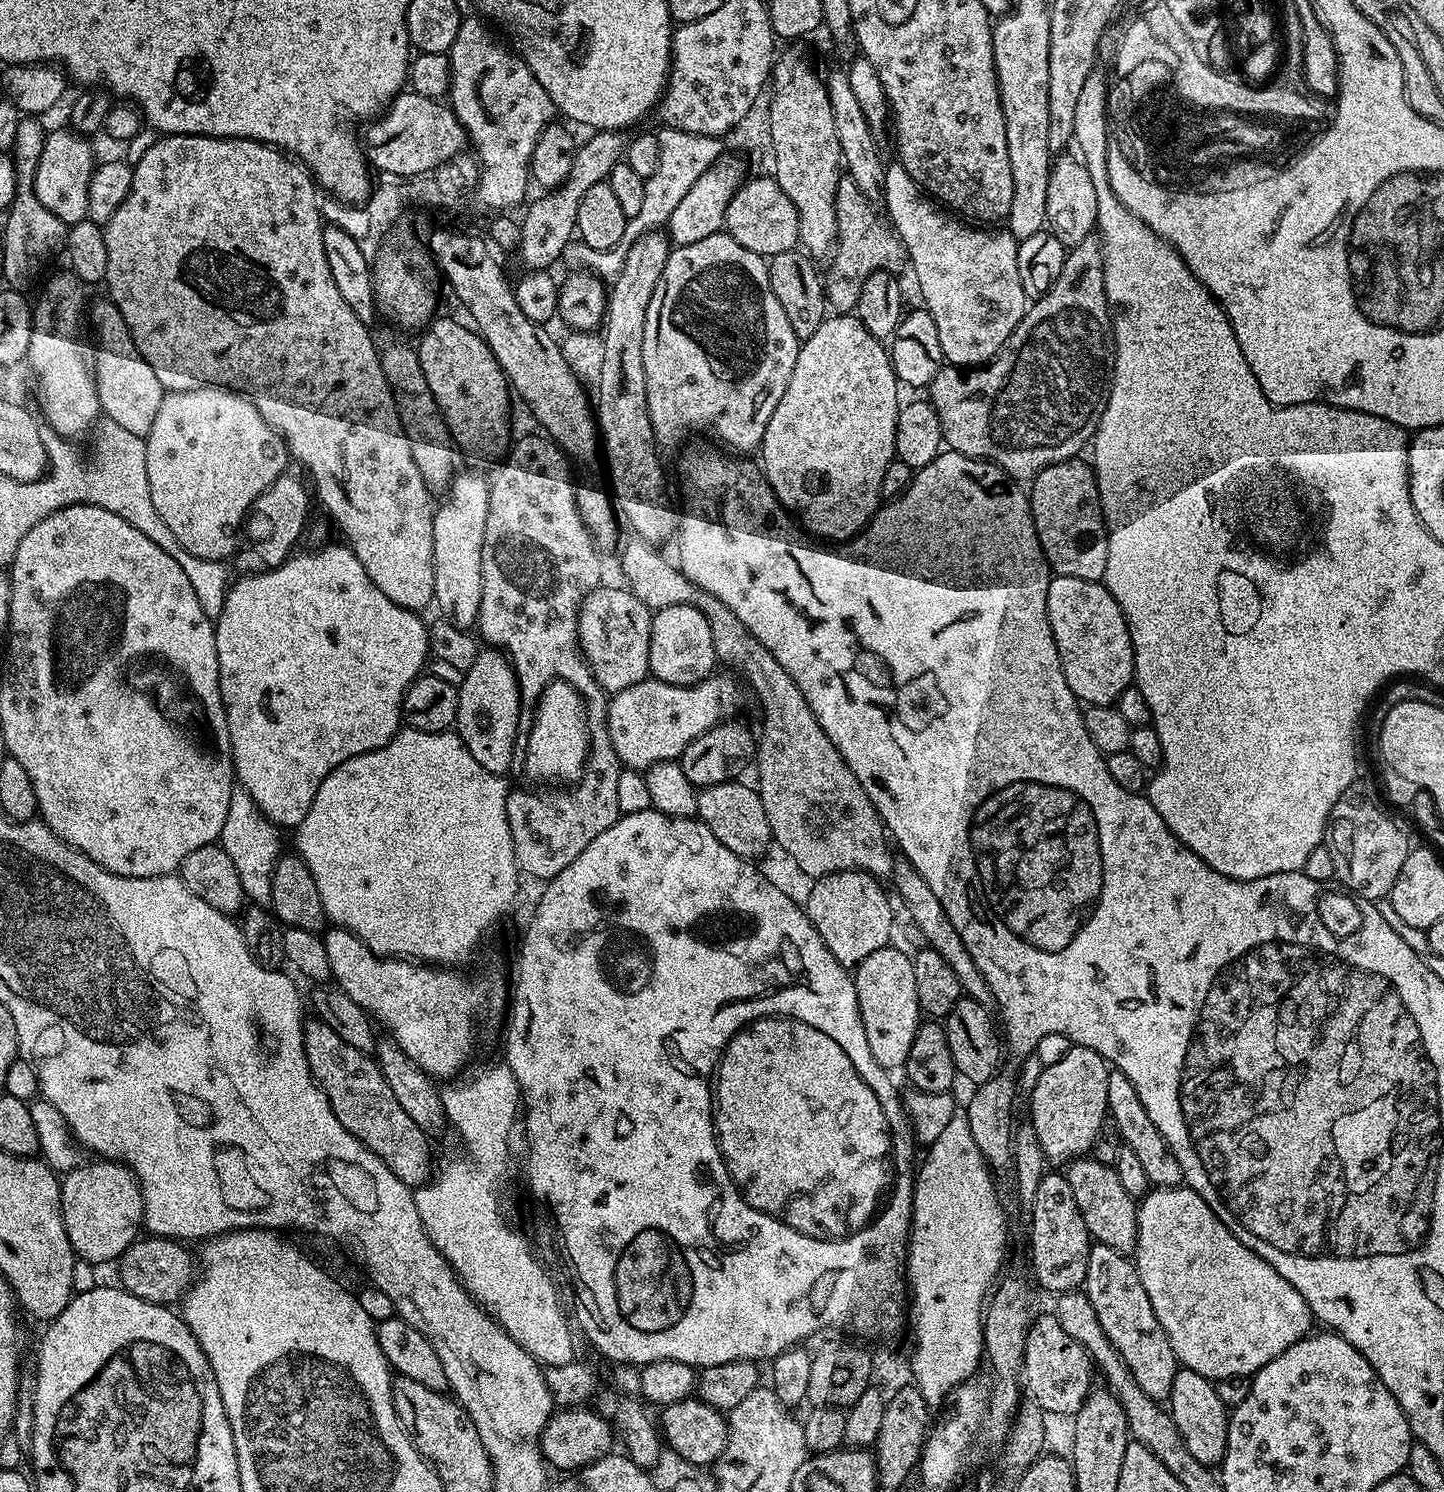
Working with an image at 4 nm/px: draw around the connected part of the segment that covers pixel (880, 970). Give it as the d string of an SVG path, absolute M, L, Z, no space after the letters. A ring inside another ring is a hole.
M889 946L882 950L874 950L874 954L862 958L862 962L854 968L858 1010L862 1018L862 1026L866 1030L866 1042L870 1046L870 1054L874 1054L876 1061L889 1070L903 1069L907 1065L910 1046L914 1046L914 1034L922 1023L918 985L914 982L912 962L911 955Z

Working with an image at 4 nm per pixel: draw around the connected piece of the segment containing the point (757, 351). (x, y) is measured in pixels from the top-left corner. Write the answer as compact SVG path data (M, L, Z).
M724 230L699 242L673 247L662 278L654 286L642 334L648 409L657 441L667 449L682 443L687 432L708 431L733 453L755 453L766 434L766 422L770 422L774 406L786 394L786 382L794 374L801 343L778 298L774 298L774 290L770 290L765 257L748 250Z

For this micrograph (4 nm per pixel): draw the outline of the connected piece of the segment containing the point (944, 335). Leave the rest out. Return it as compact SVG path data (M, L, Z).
M899 162L889 163L885 167L882 187L883 211L904 244L905 253L910 257L910 266L914 274L918 274L918 282L922 282L924 308L933 316L938 328L943 359L952 366L987 365L1004 347L1018 322L1022 322L1030 304L1018 278L1018 242L1007 230L987 232L984 229L987 227L973 226L949 214L939 203L925 198L920 185L914 182L914 178L910 178L908 171Z

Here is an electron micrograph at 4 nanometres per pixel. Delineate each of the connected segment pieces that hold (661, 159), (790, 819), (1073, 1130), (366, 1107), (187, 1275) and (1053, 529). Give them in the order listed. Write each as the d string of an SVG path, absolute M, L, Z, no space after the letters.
M661 127L656 132L658 138L658 170L650 174L650 178L644 182L646 195L642 201L642 211L628 218L628 225L624 231L623 243L625 245L643 236L645 232L659 229L667 225L670 214L674 214L674 206L686 198L686 190L710 170L722 155L721 141L715 136L703 136L702 134L690 134L686 130Z
M635 534L629 535L629 540L624 545L621 543L620 548L620 572L624 575L623 583L627 589L635 594L645 606L651 610L665 608L666 606L694 606L694 610L698 610L702 614L702 618L706 618L710 622L710 638L714 638L714 650L717 654L728 652L728 660L732 663L731 671L733 673L741 672L745 680L756 691L756 696L760 699L760 706L764 710L764 726L760 732L758 730L758 743L754 748L754 769L756 768L757 780L754 780L755 787L758 789L762 798L762 806L766 809L766 822L770 822L770 830L772 831L772 839L775 847L780 847L806 875L811 878L819 878L829 876L835 872L866 872L869 876L877 878L886 878L893 875L894 857L892 858L890 848L890 840L886 835L884 823L880 821L880 816L876 813L876 807L870 802L870 798L866 794L866 790L862 790L862 782L858 782L858 778L854 778L854 770L850 770L850 766L846 766L846 762L842 758L842 754L838 754L838 750L834 746L834 742L830 742L830 738L826 738L826 734L822 730L822 726L818 726L818 722L814 718L814 714L810 710L810 706L806 702L806 698L802 694L802 690L798 690L798 686L794 682L794 678L790 678L790 674L786 674L786 670L782 670L782 666L778 666L778 658L774 658L774 654L770 654L770 650L766 650L766 646L762 646L762 642L758 642L758 638L754 638L754 634L750 634L750 630L746 630L746 626L742 626L742 621L734 614L734 610L730 610L730 606L723 605L718 602L718 598L714 598L714 594L710 594L706 590L702 590L694 582L690 582L690 578L686 578L686 574L682 574L679 567L675 563L668 564L668 560L663 556L663 551L657 547L647 544L642 538Z
M1081 1044L1073 1046L1059 1062L1041 1067L1038 1082L1030 1090L1030 1096L1032 1096L1030 1123L1037 1132L1042 1154L1049 1165L1064 1166L1073 1160L1087 1157L1091 1153L1094 1138L1108 1116L1106 1082L1109 1071L1110 1065L1103 1056L1099 1056L1094 1050Z
M308 1018L304 1021L304 1049L306 1050L306 1062L310 1066L310 1074L316 1079L316 1085L326 1094L326 1098L338 1118L338 1122L342 1122L342 1126L346 1126L346 1130L350 1134L354 1134L354 1138L358 1138L358 1142L362 1142L367 1146L375 1156L382 1158L382 1162L386 1162L388 1169L390 1169L407 1188L415 1190L419 1188L420 1185L427 1184L434 1172L434 1164L432 1168L432 1148L428 1145L428 1140L430 1140L429 1133L423 1132L418 1126L418 1122L413 1122L413 1120L407 1116L406 1110L402 1110L402 1105L398 1103L398 1098L394 1098L394 1090L390 1090L390 1086L386 1086L386 1078L382 1074L382 1070L376 1065L375 1059L373 1059L371 1055L354 1050L354 1046L350 1046L350 1042L342 1042L342 1038L338 1038L338 1034L334 1034L334 1030L330 1030L330 1026L323 1024L319 1018Z
M149 1235L148 1240L145 1238L138 1238L131 1244L128 1249L120 1255L118 1267L120 1267L120 1280L118 1280L119 1287L124 1291L134 1294L134 1298L142 1298L151 1304L162 1304L165 1306L172 1306L187 1293L188 1289L194 1283L194 1275L192 1276L192 1264L194 1268L194 1256L187 1252L183 1243L177 1242L171 1238L162 1236Z
M1080 458L1063 460L1046 466L1036 475L1030 484L1032 517L1038 542L1055 575L1100 582L1106 574L1108 529L1093 465L1082 461Z

